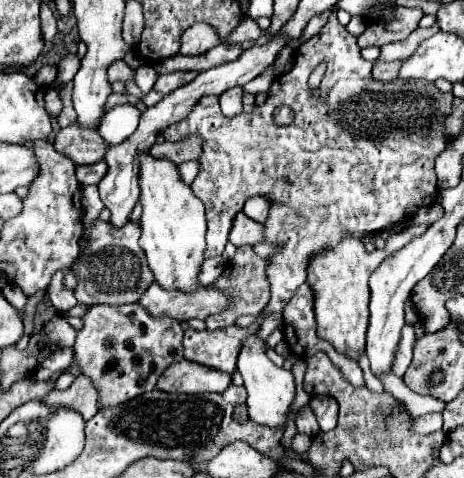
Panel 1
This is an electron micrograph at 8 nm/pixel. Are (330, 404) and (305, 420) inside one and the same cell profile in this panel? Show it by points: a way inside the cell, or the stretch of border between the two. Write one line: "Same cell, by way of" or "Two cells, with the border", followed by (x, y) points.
Two cells, with the border (309, 404), (310, 407), (313, 409), (313, 412), (315, 413), (317, 422), (319, 423), (320, 431)

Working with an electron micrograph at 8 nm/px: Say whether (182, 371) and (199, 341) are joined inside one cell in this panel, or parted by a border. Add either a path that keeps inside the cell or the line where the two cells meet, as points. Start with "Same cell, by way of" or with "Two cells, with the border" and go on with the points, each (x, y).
Two cells, with the border (184, 359), (190, 360), (191, 362), (196, 362), (198, 365), (208, 366), (208, 369), (220, 370), (222, 373), (227, 373), (231, 375)

